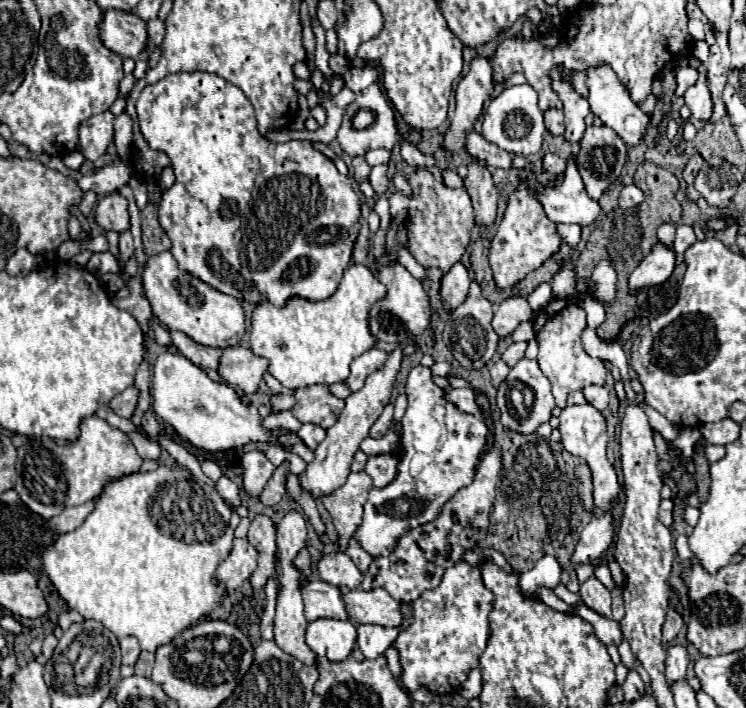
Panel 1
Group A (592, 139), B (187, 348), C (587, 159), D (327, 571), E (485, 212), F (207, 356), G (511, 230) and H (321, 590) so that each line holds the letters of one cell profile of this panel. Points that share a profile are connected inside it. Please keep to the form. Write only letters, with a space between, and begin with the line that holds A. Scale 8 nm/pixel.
A C
B F
D
E
G
H

